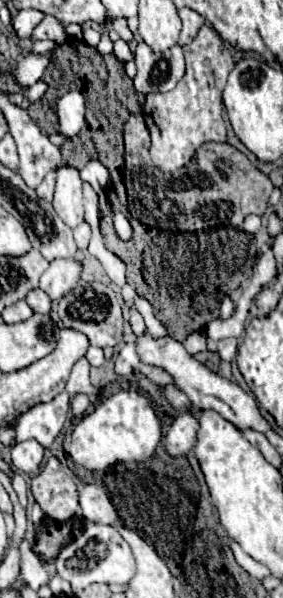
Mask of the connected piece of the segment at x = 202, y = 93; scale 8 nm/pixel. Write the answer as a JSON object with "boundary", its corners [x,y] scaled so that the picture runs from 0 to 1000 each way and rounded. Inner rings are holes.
{"boundary":[[[739,40],[703,50],[675,74],[647,77],[647,87],[661,120],[625,147],[583,157],[527,157],[505,174],[505,194],[534,224],[534,268],[583,288],[647,281],[717,237],[802,237],[781,154],[830,100],[788,77],[781,60]]]}

